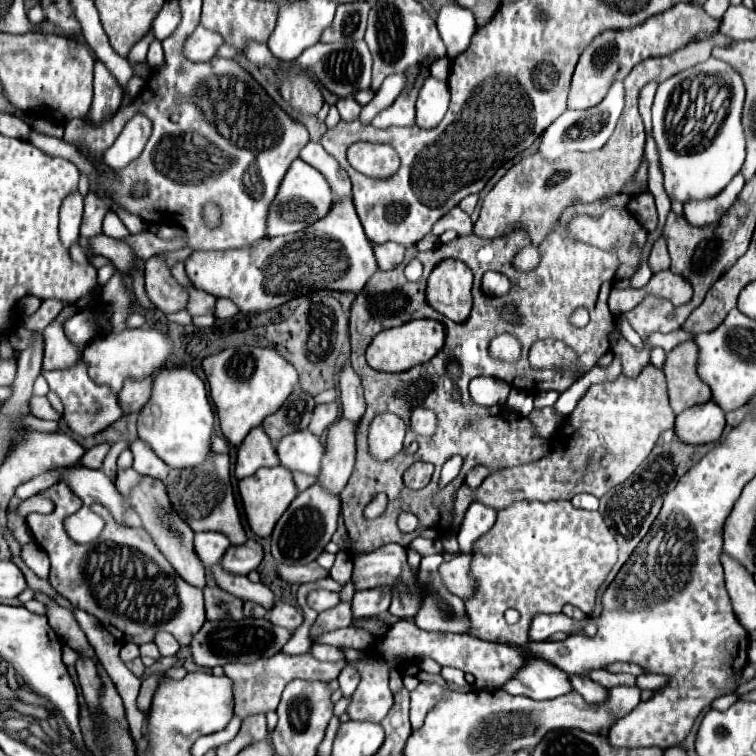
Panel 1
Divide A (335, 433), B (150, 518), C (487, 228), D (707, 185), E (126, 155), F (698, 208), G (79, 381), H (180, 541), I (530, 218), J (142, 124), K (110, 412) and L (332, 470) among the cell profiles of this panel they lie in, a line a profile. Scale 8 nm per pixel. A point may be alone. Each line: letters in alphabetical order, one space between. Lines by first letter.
A L
B H
C I
D
E J
F
G K

